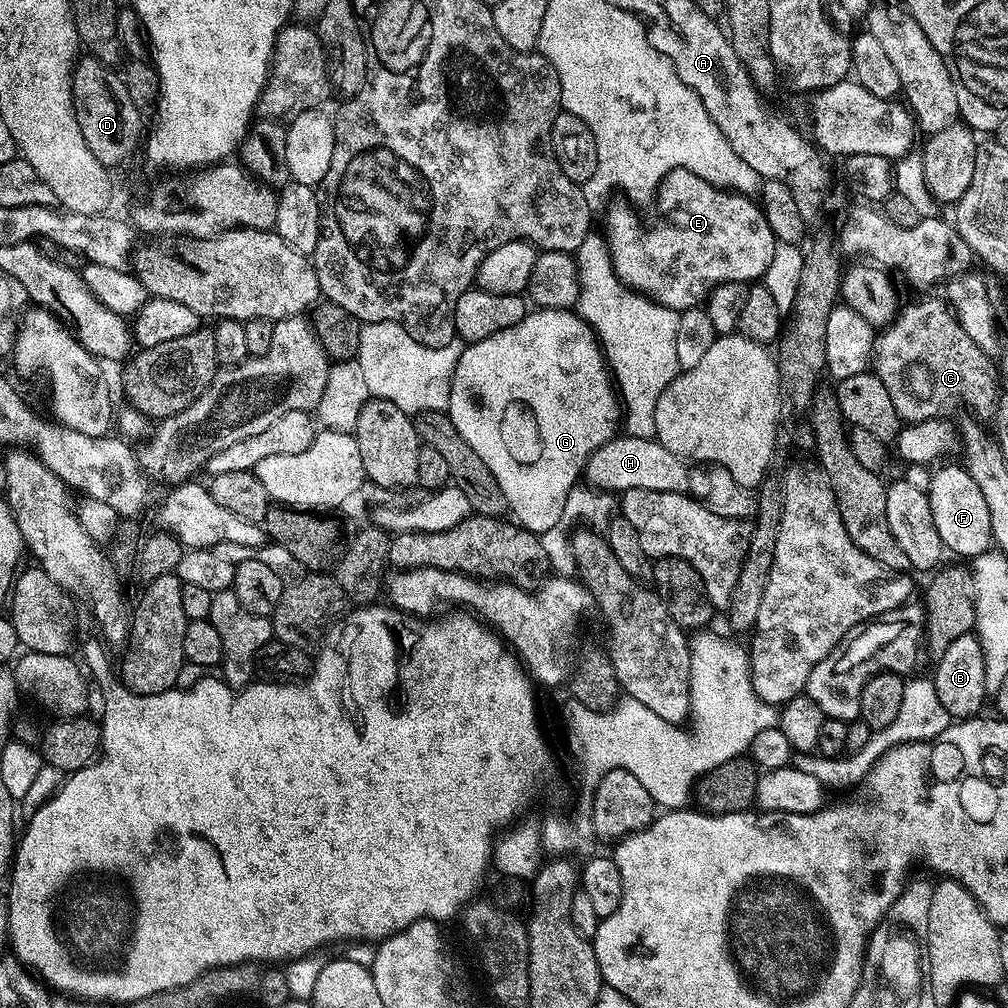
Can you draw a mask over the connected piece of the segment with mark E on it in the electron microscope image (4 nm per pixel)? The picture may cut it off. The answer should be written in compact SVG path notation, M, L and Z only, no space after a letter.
M685 168L674 170L660 185L660 208L668 212L668 232L643 232L628 212L613 214L606 239L612 256L613 270L622 283L649 294L659 303L682 313L687 308L699 308L708 299L712 289L720 284L759 281L767 272L778 243L770 222L755 199L741 196L739 192L706 182L698 174Z

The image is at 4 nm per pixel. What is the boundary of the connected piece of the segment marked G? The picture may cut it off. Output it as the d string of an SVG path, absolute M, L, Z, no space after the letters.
M536 308L525 314L522 322L518 322L498 334L490 334L490 338L482 338L482 342L468 344L463 349L454 370L447 413L454 422L454 430L458 430L458 434L462 434L462 438L466 438L466 446L470 446L470 450L474 450L474 454L478 454L478 458L482 458L482 462L486 462L486 466L490 466L490 474L494 474L494 478L498 478L498 486L502 486L502 494L506 494L506 502L511 515L516 515L513 516L515 523L526 529L527 532L548 534L551 527L562 518L568 491L578 484L581 479L579 476L585 475L590 457L605 442L617 435L616 423L621 423L622 420L622 404L614 391L614 384L610 379L610 371L605 363L604 353L587 321L577 315L575 311L566 308Z

